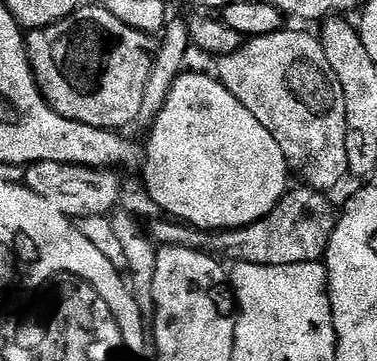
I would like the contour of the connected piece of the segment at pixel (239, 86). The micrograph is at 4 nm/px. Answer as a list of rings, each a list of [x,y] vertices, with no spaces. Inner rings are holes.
[[[282,29],[270,35],[258,35],[242,42],[240,49],[216,60],[216,78],[240,101],[279,141],[289,170],[308,186],[326,193],[349,175],[347,159],[347,105],[343,101],[343,85],[335,77],[335,69],[323,53],[323,45],[316,34]]]

